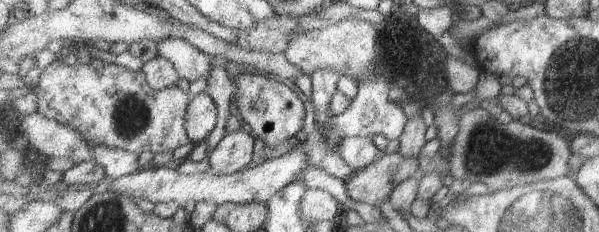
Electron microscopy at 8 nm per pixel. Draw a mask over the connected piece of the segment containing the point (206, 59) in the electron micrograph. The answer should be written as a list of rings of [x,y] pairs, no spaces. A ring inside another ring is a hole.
[[[169,38],[157,45],[157,55],[171,60],[181,78],[188,82],[195,79],[206,79],[213,69],[213,56],[203,53],[191,45],[190,41],[179,38]]]

